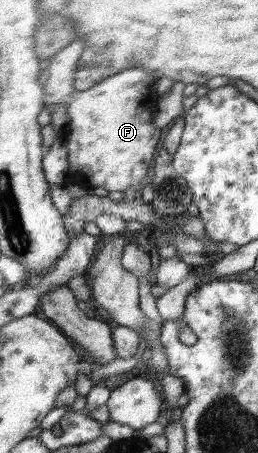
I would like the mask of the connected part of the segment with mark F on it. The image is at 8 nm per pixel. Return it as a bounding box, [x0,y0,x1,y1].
[43,39,168,192]

